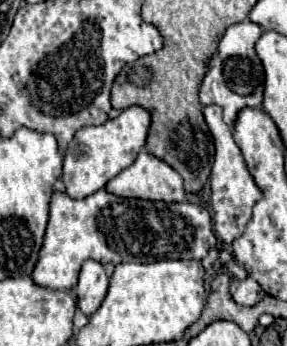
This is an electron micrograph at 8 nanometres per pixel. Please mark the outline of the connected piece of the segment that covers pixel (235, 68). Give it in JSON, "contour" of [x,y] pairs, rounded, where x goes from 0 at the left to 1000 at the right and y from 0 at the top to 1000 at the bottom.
{"contour":[[[878,61],[801,72],[767,124],[753,153],[732,171],[725,211],[711,217],[697,240],[697,298],[704,303],[767,303],[780,315],[780,350],[787,361],[815,361],[822,332],[843,309],[906,309],[913,303],[913,269],[920,269],[920,199],[892,159],[892,118],[906,113],[913,84],[906,72],[885,72]]]}

